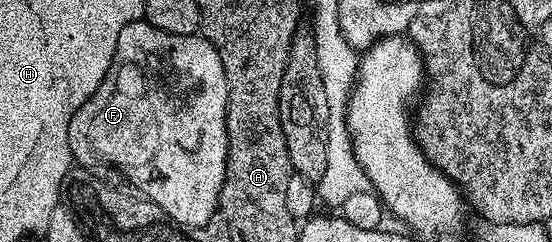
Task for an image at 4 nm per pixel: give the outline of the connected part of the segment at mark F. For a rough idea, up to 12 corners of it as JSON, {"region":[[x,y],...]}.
{"region":[[145,18],[74,112],[186,225],[226,173],[228,78],[201,35]]}

